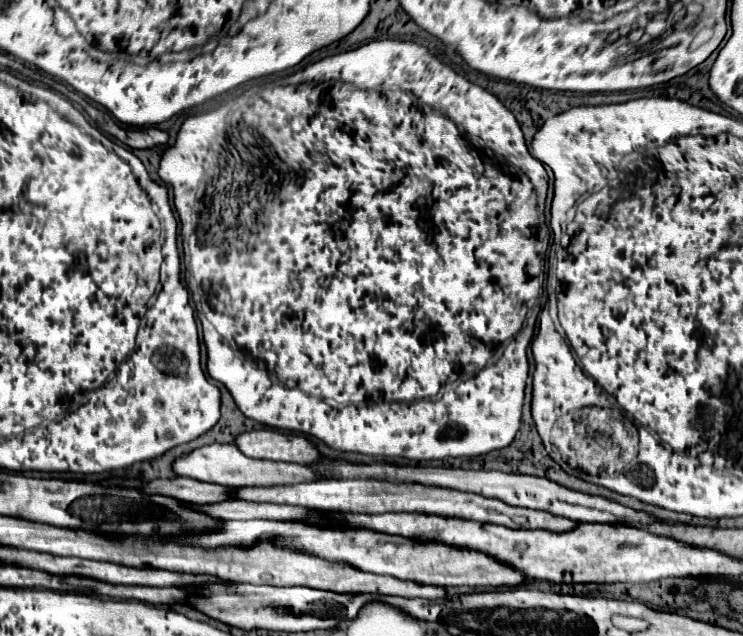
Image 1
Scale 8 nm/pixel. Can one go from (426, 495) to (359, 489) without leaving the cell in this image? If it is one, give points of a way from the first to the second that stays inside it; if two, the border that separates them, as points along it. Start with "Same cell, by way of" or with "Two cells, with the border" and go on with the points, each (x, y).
Same cell, by way of (407, 492)

